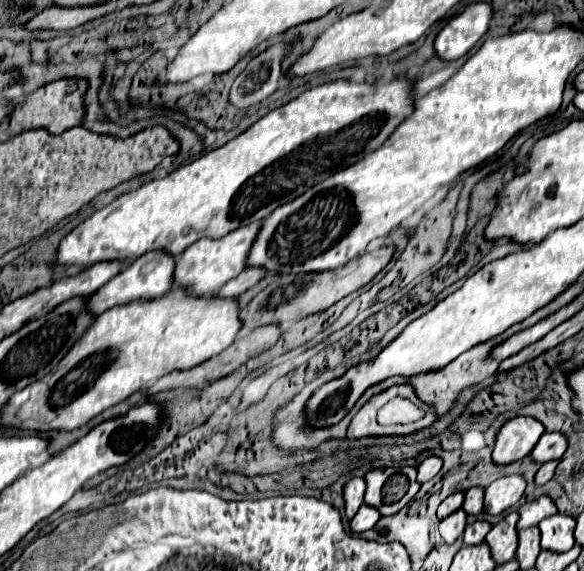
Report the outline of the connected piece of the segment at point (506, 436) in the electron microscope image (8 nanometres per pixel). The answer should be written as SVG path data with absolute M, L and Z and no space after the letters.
M518 416L502 426L496 438L492 460L496 464L512 464L532 454L532 448L538 444L540 436L546 432L544 424L536 418Z

